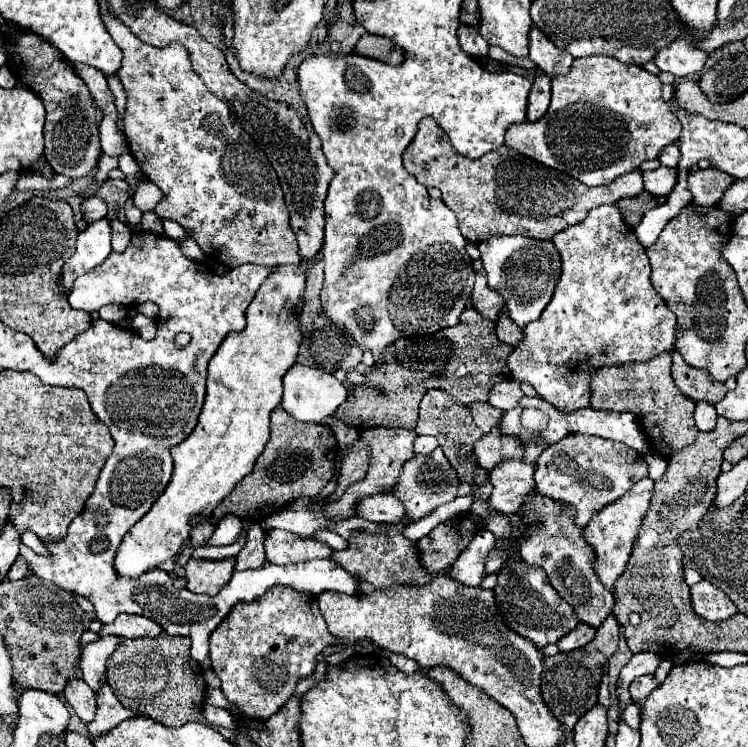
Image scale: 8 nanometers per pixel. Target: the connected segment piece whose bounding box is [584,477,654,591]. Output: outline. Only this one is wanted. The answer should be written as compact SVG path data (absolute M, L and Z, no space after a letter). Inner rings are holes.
M650 477L640 479L624 497L620 497L620 501L614 501L612 505L606 505L602 511L598 511L592 521L586 525L584 529L584 539L592 545L592 549L596 551L596 575L600 581L604 581L604 585L612 591L616 579L622 575L630 553L632 553L632 545L634 539L638 537L642 519L650 507L650 499L652 499L652 491L654 491L654 481Z

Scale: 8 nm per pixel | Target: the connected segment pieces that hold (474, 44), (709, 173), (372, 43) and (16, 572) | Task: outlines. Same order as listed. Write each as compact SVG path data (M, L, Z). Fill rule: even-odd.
M460 25L458 29L458 39L460 39L460 47L476 57L476 59L484 59L488 55L488 43L484 41L484 37L478 33L478 27L472 25Z
M694 169L688 173L688 189L698 205L716 205L722 193L732 185L732 177L718 169Z
M366 33L358 41L354 53L370 57L370 59L380 59L388 65L400 65L404 61L404 51L396 43L392 43L388 37L370 35L370 33Z
M18 557L14 563L12 563L12 567L10 567L10 571L8 571L8 579L12 581L12 579L22 579L24 575L26 575L26 571L28 571L28 565L26 565L26 561L24 561L24 557Z

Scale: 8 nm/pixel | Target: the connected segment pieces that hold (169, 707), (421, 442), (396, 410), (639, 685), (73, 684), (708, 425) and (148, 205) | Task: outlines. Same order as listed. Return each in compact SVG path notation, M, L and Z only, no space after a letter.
M160 633L154 639L122 639L116 653L108 659L106 679L122 705L166 727L180 727L192 721L190 715L198 711L198 697L188 697L188 693L206 693L202 669L190 657L190 637L174 637L168 633Z
M418 437L414 441L414 453L418 455L430 455L438 447L438 441L434 437Z
M468 307L460 315L460 323L454 327L434 335L398 339L394 345L388 345L384 359L366 375L368 385L354 387L344 405L336 409L334 417L358 431L372 427L414 429L418 403L430 389L450 391L450 395L466 407L476 401L488 401L492 385L510 379L506 357L512 349L514 347L498 341L492 321L480 317L474 307Z
M642 675L642 677L638 677L638 679L634 679L634 681L630 683L630 695L632 695L634 701L644 699L644 697L648 697L658 685L660 685L660 683L656 681L654 675Z
M82 679L70 681L64 689L64 697L66 697L68 705L74 709L74 713L82 719L82 723L88 725L88 721L94 719L94 715L96 715L96 693Z
M696 403L696 411L694 411L694 421L696 427L700 431L710 431L716 425L716 409L710 403Z
M142 181L132 199L140 211L152 211L164 199L164 193L152 181Z

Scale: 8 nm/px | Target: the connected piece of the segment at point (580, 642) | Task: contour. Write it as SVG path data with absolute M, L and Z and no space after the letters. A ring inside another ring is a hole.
M578 623L572 633L568 633L566 637L562 637L558 641L558 649L560 651L574 651L574 649L580 649L580 647L588 645L594 637L596 637L596 629L592 629L590 625Z

